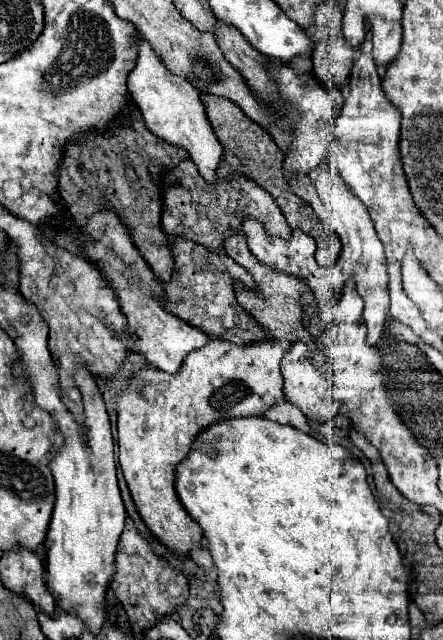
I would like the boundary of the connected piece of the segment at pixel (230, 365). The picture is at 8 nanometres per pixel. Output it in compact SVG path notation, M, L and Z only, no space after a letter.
M210 338L210 342L194 350L182 364L180 374L166 374L162 370L146 368L130 378L124 394L118 398L118 444L120 444L120 466L130 488L134 506L148 526L150 534L156 536L170 552L176 556L190 556L192 550L202 548L202 528L192 520L192 516L182 506L174 480L178 464L188 456L194 438L206 430L208 426L228 420L228 418L242 418L242 416L264 416L268 408L272 408L278 400L284 398L282 394L282 372L280 360L288 346L280 340L262 340L250 346L236 346L222 338Z

